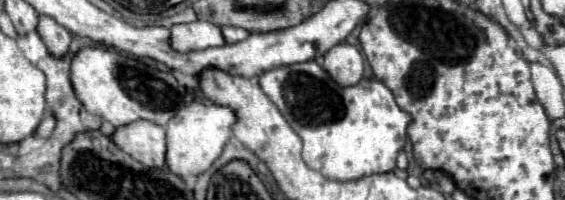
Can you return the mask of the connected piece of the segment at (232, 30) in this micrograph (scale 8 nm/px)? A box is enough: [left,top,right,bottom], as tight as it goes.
[222,26,250,44]

